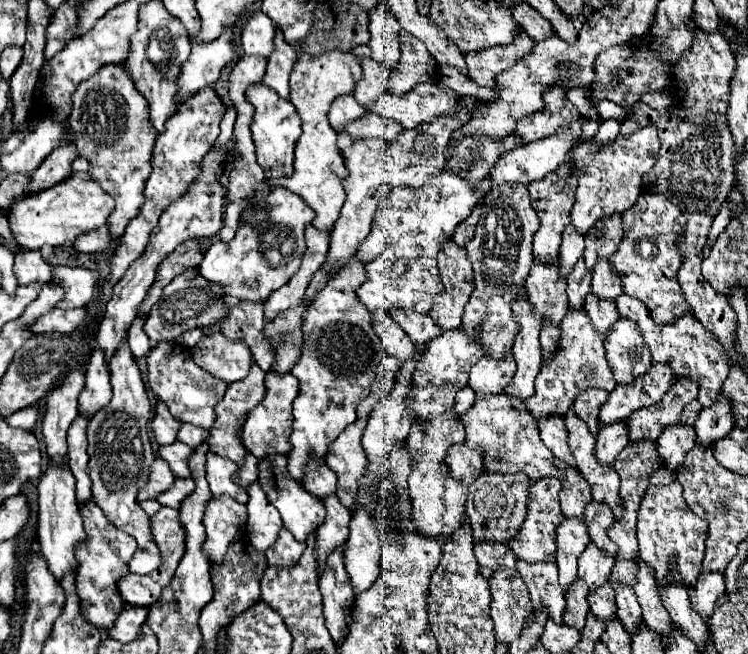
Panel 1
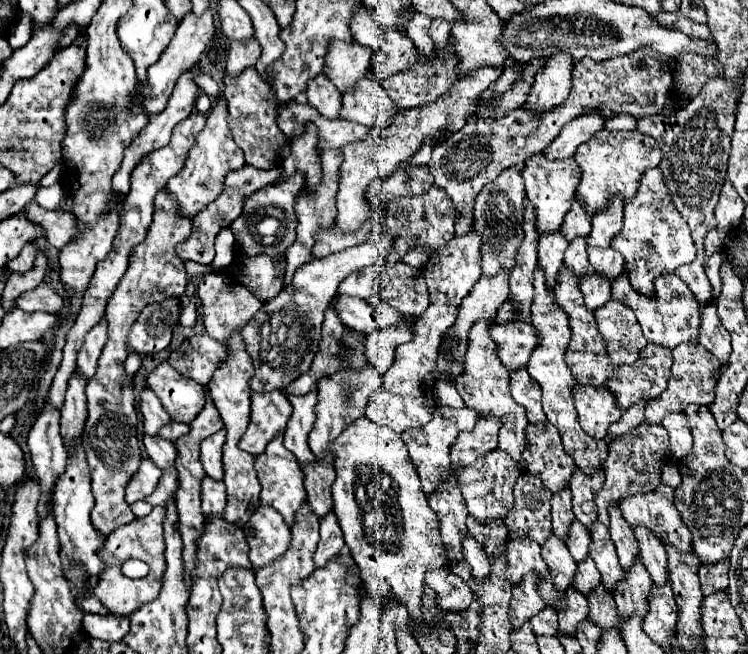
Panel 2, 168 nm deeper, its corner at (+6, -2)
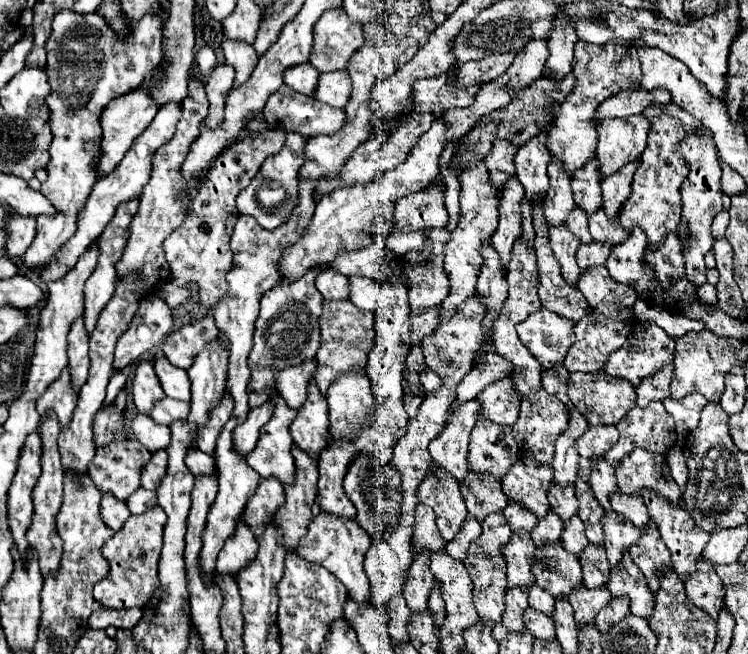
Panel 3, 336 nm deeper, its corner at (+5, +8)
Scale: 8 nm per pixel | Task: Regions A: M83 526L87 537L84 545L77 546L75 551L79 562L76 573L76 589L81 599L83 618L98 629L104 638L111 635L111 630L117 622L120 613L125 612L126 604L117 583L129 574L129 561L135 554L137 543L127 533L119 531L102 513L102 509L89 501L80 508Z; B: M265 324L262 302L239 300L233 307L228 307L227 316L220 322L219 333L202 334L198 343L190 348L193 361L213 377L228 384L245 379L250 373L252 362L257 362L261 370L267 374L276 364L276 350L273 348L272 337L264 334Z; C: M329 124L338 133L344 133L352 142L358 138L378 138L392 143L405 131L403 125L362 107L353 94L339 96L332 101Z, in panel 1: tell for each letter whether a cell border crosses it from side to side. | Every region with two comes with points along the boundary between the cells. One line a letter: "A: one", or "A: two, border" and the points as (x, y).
A: one
B: two, border (219, 332), (233, 340), (241, 339), (249, 348), (252, 361)
C: two, border (368, 109), (362, 116), (346, 127), (349, 133), (358, 137)

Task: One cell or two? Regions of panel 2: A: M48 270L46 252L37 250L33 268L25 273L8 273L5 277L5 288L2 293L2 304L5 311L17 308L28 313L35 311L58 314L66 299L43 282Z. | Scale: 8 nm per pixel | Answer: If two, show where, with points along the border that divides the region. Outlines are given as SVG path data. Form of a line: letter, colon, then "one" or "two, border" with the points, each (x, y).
A: two, border (42, 282), (26, 290), (14, 302), (14, 307)

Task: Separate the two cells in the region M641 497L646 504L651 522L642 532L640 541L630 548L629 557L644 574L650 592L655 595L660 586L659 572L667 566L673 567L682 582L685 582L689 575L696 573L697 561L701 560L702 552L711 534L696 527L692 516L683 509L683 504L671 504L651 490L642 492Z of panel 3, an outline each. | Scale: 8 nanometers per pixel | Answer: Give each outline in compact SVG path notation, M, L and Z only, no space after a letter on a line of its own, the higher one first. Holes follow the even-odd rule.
M651 490L642 492L641 497L646 504L651 522L654 522L660 533L661 541L664 541L671 554L671 564L678 578L685 582L689 575L693 575L697 570L697 561L701 560L702 552L709 541L711 534L696 527L695 521L687 510L683 509L683 504L671 504L663 497L654 494Z
M654 522L648 523L648 528L642 532L640 541L630 548L629 557L644 574L650 592L655 595L660 586L659 572L671 564L671 554L664 541L661 541Z

